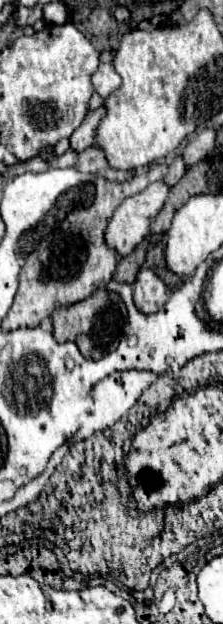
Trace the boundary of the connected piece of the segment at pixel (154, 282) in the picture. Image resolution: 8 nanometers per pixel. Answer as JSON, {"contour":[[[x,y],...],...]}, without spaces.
{"contour":[[[142,266],[136,276],[134,304],[144,314],[158,312],[166,304],[166,284],[148,266]]]}

